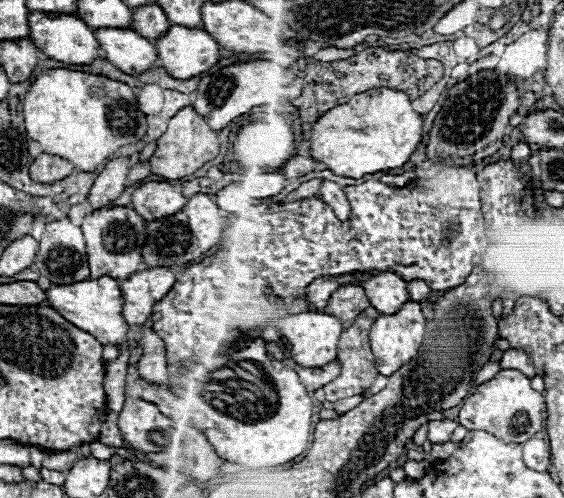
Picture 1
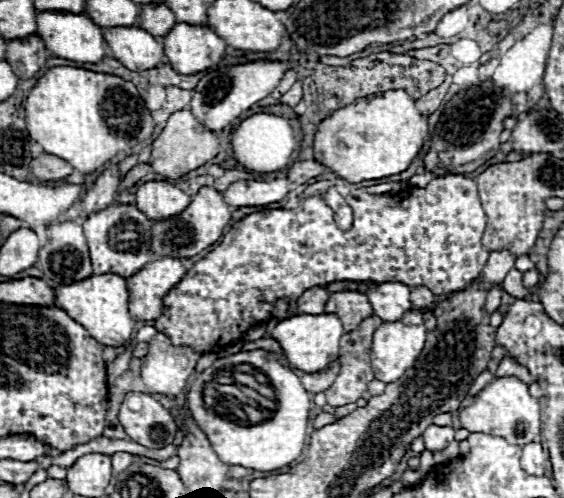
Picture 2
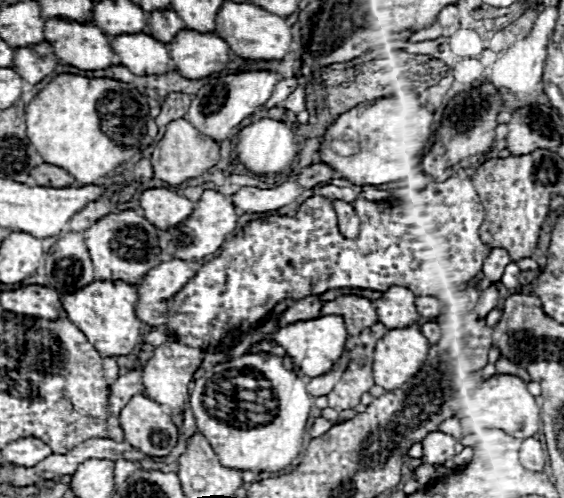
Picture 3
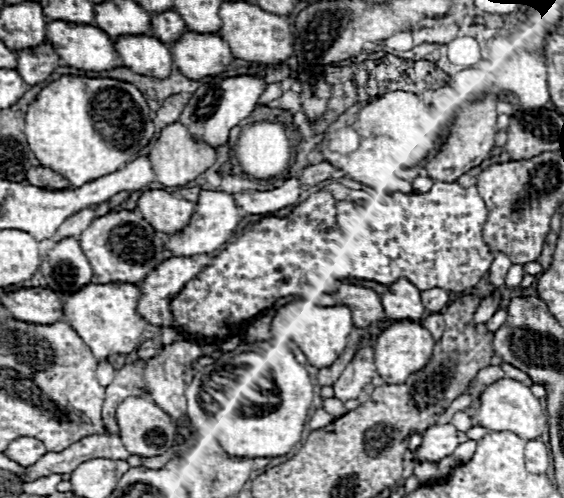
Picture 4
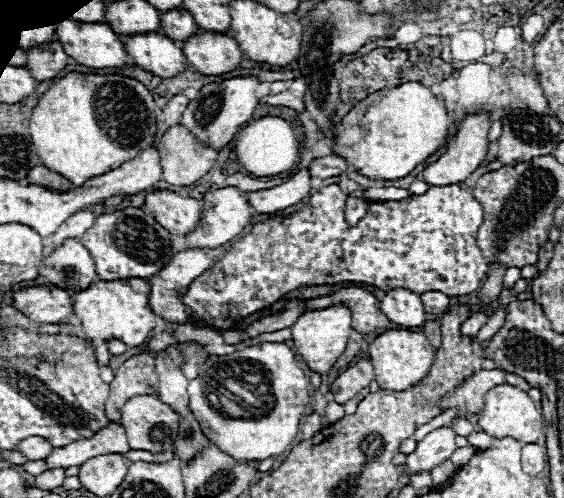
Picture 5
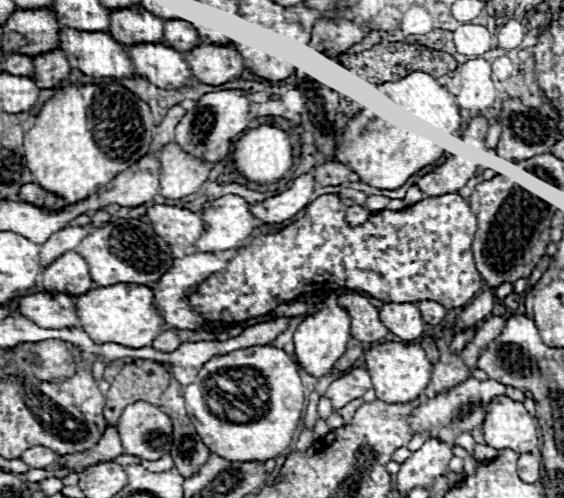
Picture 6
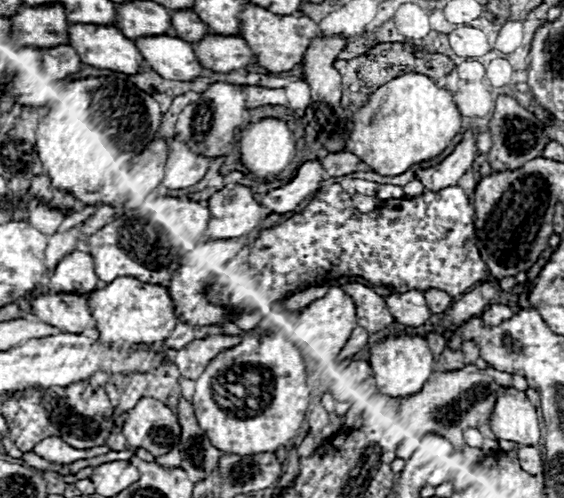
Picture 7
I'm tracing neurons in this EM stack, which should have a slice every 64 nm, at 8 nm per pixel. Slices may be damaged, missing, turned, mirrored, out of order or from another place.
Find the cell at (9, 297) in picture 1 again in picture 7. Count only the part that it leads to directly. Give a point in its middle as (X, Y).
(68, 313)

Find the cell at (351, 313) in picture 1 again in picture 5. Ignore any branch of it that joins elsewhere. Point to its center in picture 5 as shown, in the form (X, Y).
(365, 308)

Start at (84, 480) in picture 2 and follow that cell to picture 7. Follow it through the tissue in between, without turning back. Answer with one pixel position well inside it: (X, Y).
(110, 479)

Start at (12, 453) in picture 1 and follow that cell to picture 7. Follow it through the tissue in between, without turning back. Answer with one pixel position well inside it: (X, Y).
(54, 450)

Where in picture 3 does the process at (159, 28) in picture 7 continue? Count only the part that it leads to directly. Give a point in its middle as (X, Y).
(115, 15)

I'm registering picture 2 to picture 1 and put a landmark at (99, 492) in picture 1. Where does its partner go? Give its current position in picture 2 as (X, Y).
(100, 487)

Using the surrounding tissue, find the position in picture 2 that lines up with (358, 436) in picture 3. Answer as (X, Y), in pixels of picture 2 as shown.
(357, 431)

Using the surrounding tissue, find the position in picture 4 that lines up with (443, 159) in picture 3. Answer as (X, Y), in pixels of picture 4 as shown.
(447, 160)

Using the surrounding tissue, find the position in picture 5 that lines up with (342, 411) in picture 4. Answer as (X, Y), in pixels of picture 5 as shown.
(339, 415)

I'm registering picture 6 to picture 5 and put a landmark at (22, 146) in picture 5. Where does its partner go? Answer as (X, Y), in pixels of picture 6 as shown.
(15, 159)

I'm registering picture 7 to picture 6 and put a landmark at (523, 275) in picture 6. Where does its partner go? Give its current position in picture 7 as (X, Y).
(526, 262)

